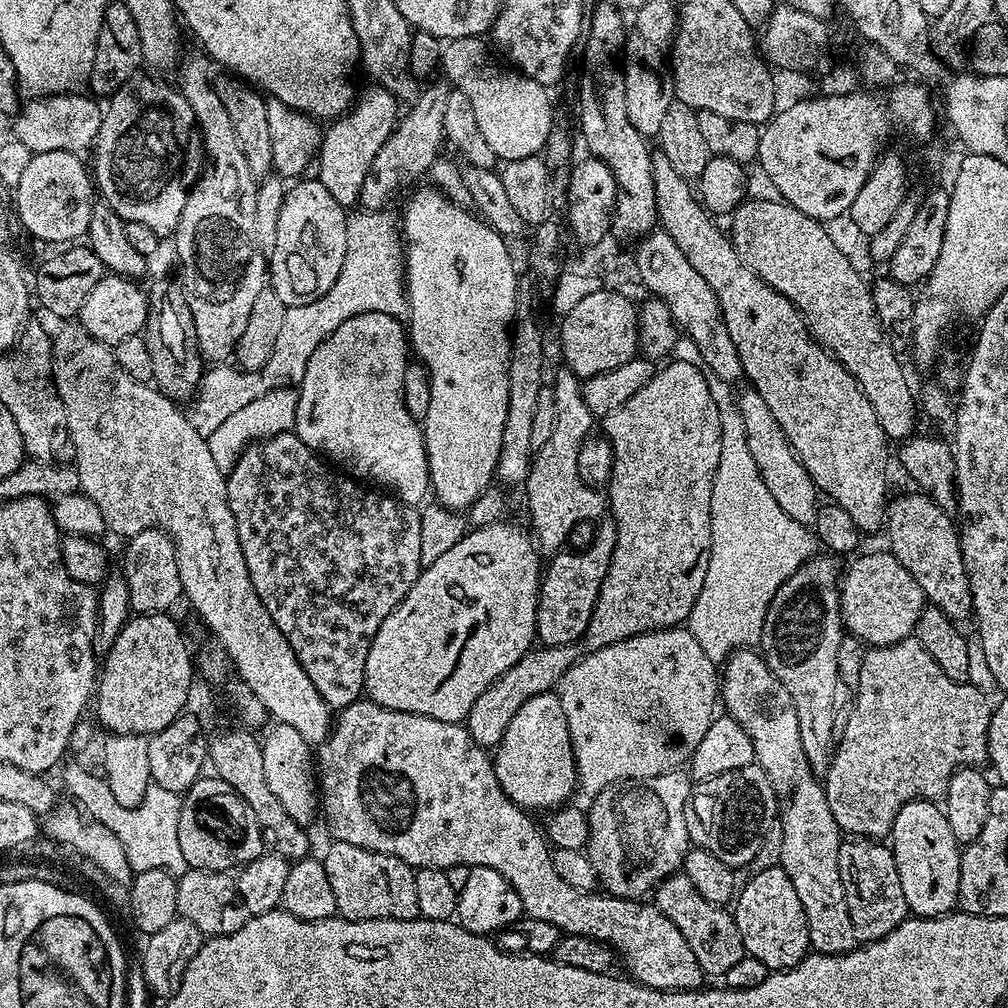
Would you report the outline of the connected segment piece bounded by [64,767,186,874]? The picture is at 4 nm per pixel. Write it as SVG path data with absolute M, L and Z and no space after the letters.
M87 767L66 769L64 784L68 787L69 794L73 796L69 797L91 819L97 820L99 824L105 824L122 841L128 865L131 866L133 873L159 868L173 874L185 871L182 850L178 846L181 797L177 793L152 786L137 808L123 808L118 802L114 802L114 794L110 794L108 781L94 778L94 774Z

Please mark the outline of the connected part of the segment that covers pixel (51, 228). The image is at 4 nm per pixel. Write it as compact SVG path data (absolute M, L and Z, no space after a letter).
M62 150L37 152L30 166L22 170L22 178L14 189L16 212L30 235L63 245L87 233L94 203L94 180L89 165L87 168L80 159L77 153Z

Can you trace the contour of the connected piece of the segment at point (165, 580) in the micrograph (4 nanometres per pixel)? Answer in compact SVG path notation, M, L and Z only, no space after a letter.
M151 528L150 530L142 530L138 535L131 537L127 541L128 549L124 552L124 569L122 569L122 575L125 580L126 586L129 588L129 602L131 604L131 611L136 614L164 614L169 611L168 607L175 602L176 599L181 599L184 587L180 581L180 571L178 570L178 558L176 557L176 547L167 532L161 532L158 528Z

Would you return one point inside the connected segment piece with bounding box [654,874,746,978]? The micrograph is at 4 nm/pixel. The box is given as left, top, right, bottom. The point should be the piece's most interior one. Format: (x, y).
(710, 929)

